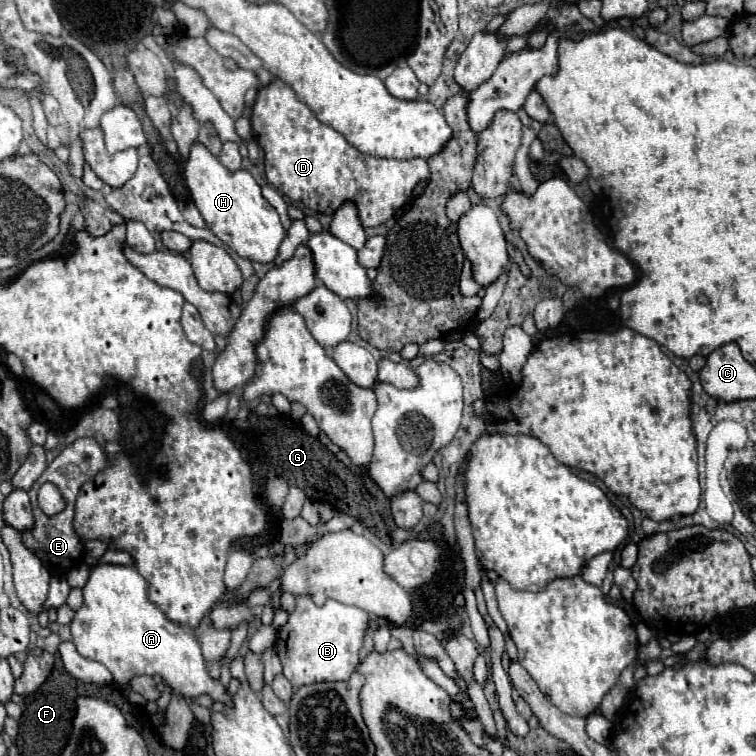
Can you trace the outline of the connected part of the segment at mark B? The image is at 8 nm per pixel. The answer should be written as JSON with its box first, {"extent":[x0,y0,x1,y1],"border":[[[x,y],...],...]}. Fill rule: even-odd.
{"extent":[275,595,369,689],"border":[[[297,595],[295,601],[297,605],[289,613],[289,621],[279,629],[275,643],[283,663],[283,675],[295,689],[321,681],[347,681],[359,665],[359,649],[369,629],[369,613],[335,599],[327,599],[325,605],[319,607],[313,603],[311,595]]]}

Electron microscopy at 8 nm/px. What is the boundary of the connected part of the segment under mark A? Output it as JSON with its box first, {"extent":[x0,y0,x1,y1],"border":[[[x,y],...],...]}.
{"extent":[71,565,233,707],"border":[[[97,565],[83,587],[85,601],[71,623],[77,651],[87,659],[103,663],[121,687],[129,687],[129,681],[139,675],[159,675],[183,697],[207,693],[213,701],[233,707],[223,683],[209,675],[195,635],[167,619],[159,605],[149,599],[147,587],[147,581],[133,565]]]}

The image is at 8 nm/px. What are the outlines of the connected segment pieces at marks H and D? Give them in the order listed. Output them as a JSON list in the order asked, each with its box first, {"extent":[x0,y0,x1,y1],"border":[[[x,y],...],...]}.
[{"extent":[183,143,285,263],"border":[[[195,143],[191,147],[187,163],[183,163],[183,171],[187,175],[187,187],[191,191],[197,209],[201,211],[207,227],[225,243],[229,245],[239,257],[257,261],[257,263],[271,263],[279,255],[279,245],[285,239],[283,225],[275,207],[263,197],[259,183],[253,175],[245,169],[235,173],[227,171],[217,157],[213,157],[205,145]]]},{"extent":[251,79,429,227],"border":[[[273,79],[267,87],[259,89],[251,125],[265,153],[267,181],[279,193],[323,215],[333,215],[349,201],[357,207],[363,227],[375,227],[391,219],[409,201],[417,181],[429,177],[425,159],[397,161],[359,153],[341,133],[321,123],[281,79]]]}]

